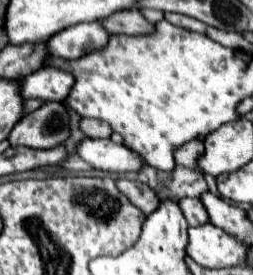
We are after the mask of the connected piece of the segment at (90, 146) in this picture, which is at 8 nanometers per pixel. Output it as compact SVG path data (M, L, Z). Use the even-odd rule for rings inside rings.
M85 138L77 142L77 154L91 168L103 172L129 172L143 166L143 160L135 152L131 152L123 144L113 144L111 140Z

